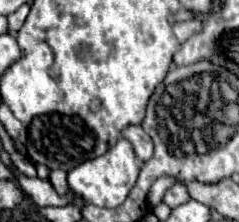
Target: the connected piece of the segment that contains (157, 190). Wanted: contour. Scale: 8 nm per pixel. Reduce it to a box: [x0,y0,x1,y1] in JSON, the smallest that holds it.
[148,178,176,206]

